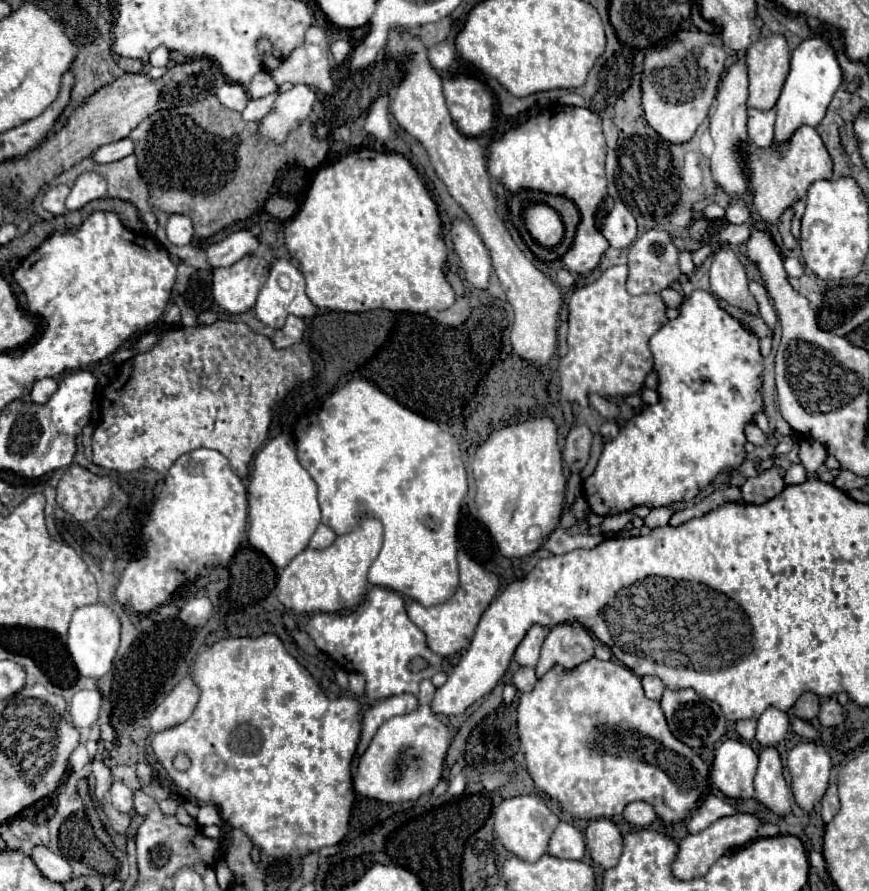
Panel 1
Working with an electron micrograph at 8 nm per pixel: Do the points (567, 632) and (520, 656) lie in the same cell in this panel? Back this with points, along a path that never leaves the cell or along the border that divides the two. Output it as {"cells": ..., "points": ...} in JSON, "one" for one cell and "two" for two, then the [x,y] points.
{"cells":"two","points":[[535,667],[538,664],[541,655],[542,645],[544,644],[544,641],[546,640],[546,637],[548,636],[550,630]]}

